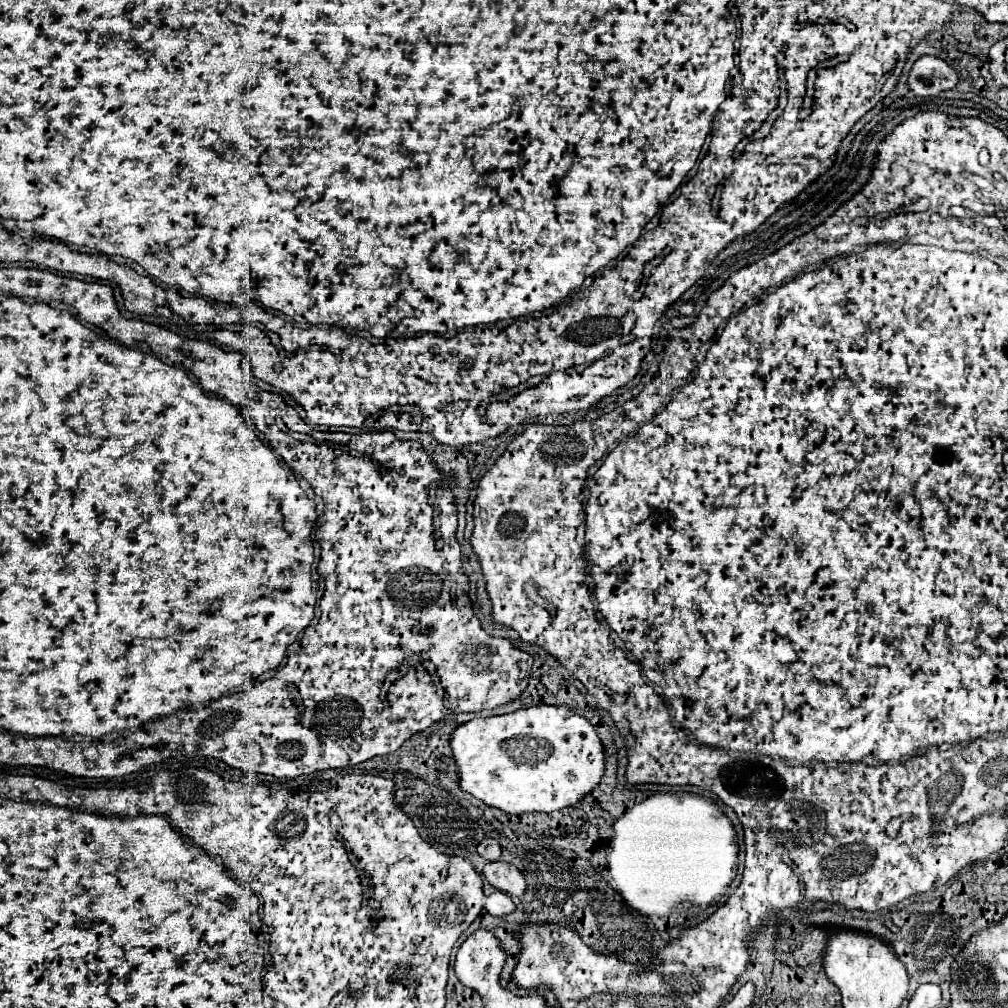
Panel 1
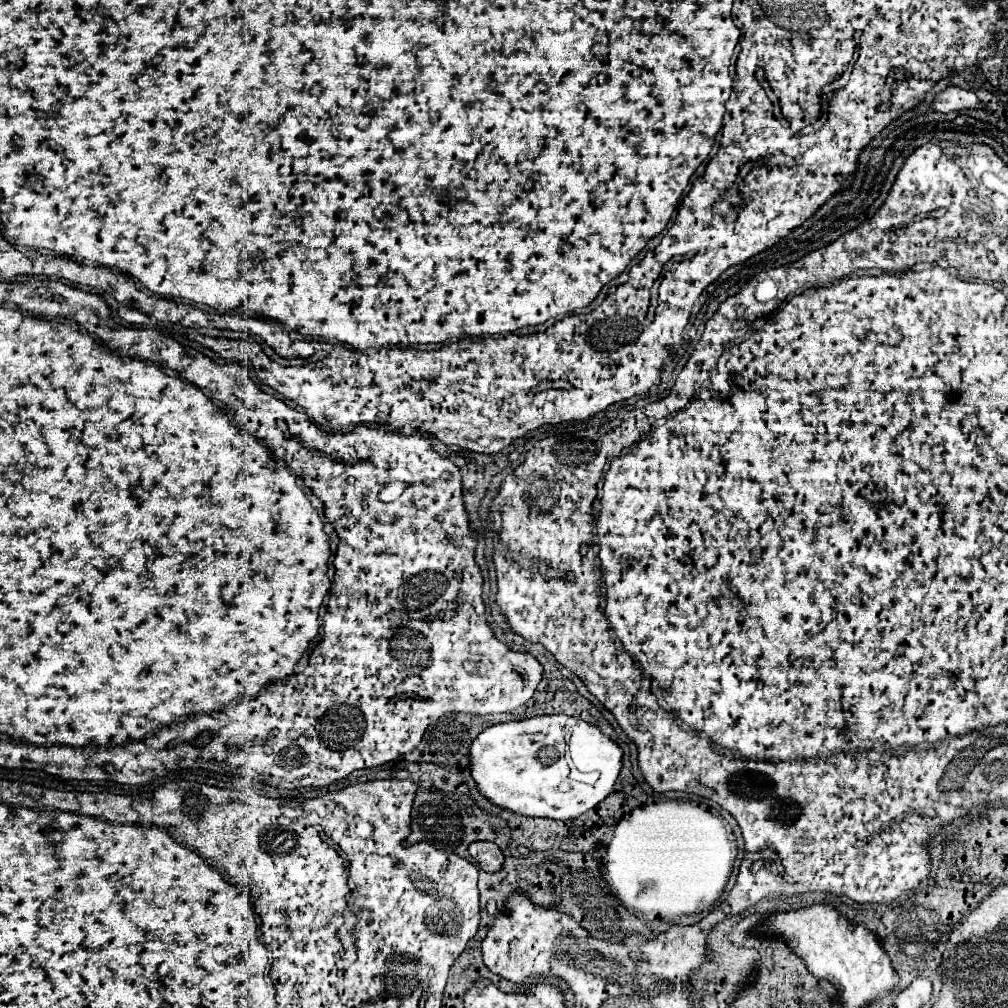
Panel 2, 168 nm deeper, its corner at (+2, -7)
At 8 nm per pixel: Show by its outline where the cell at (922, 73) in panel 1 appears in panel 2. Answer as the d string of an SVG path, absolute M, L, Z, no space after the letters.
M948 86L934 102L934 110L948 114L948 112L956 112L956 110L964 110L964 108L972 108L972 110L984 110L984 104L976 98L974 92L970 90L962 90L956 86Z

